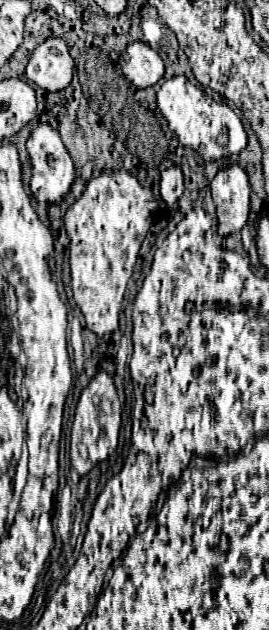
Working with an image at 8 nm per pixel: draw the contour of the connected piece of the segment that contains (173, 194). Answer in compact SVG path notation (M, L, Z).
M172 167L172 169L164 169L160 173L160 197L162 201L172 207L180 195L184 191L184 175L180 171L180 167Z

